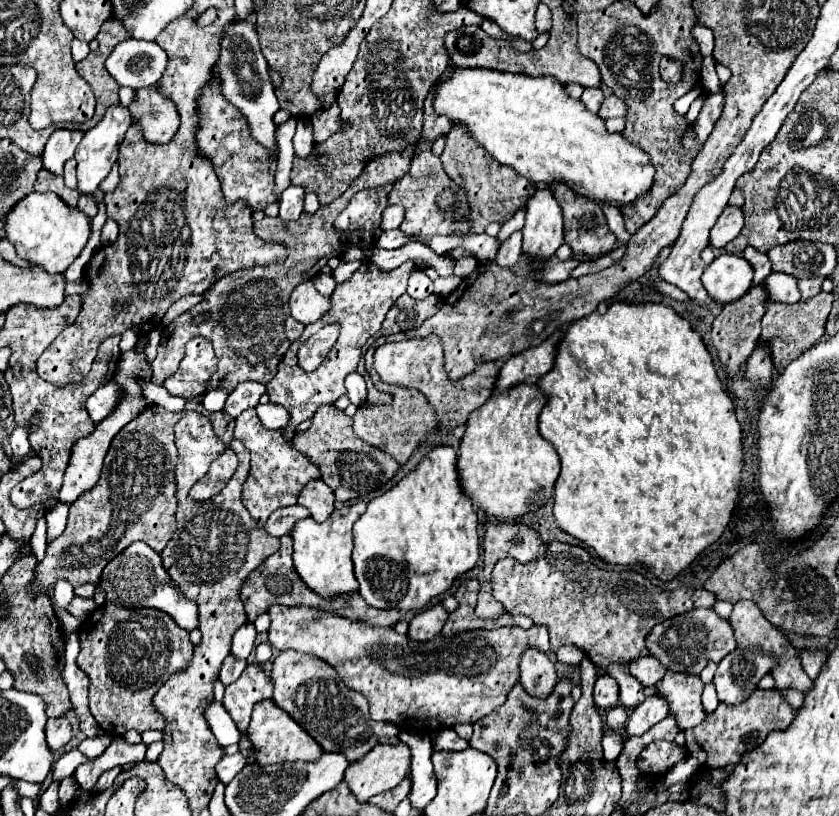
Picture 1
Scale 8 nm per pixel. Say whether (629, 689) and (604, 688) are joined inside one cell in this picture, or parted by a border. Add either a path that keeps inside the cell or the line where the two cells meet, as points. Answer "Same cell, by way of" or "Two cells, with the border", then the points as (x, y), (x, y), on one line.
Two cells, with the border (603, 672), (605, 672), (609, 677), (614, 678), (614, 680), (616, 680), (617, 682), (617, 685), (619, 686), (619, 705)

